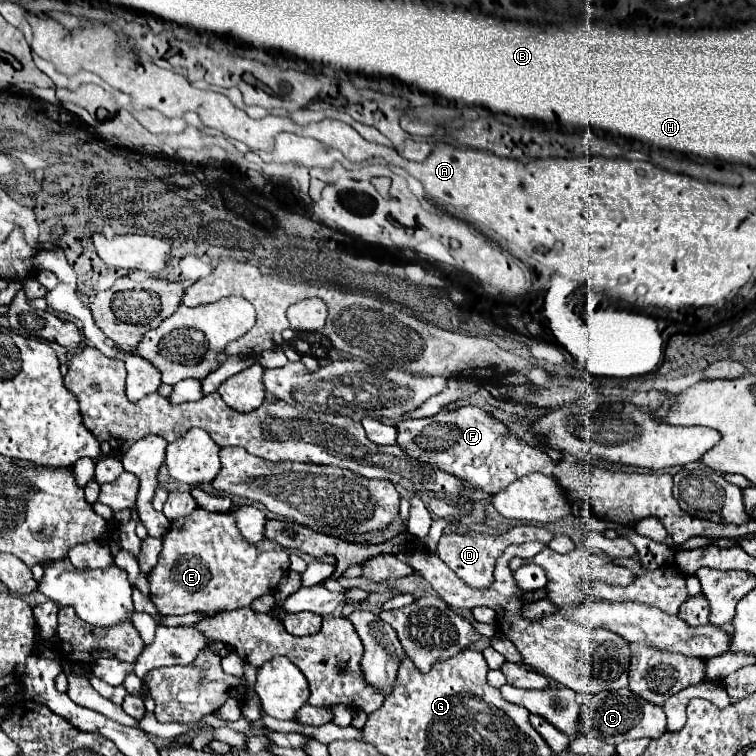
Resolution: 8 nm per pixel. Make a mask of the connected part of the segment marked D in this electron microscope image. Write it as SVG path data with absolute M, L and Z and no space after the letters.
M517 525L517 527L511 527L509 531L499 533L499 535L483 535L483 533L475 533L475 531L469 531L469 533L445 533L441 537L441 541L437 543L435 555L439 559L443 559L469 587L487 589L495 581L495 577L493 577L495 563L509 545L525 543L525 541L541 541L541 543L549 545L549 541L553 537L555 535L547 527L539 527L539 525Z

